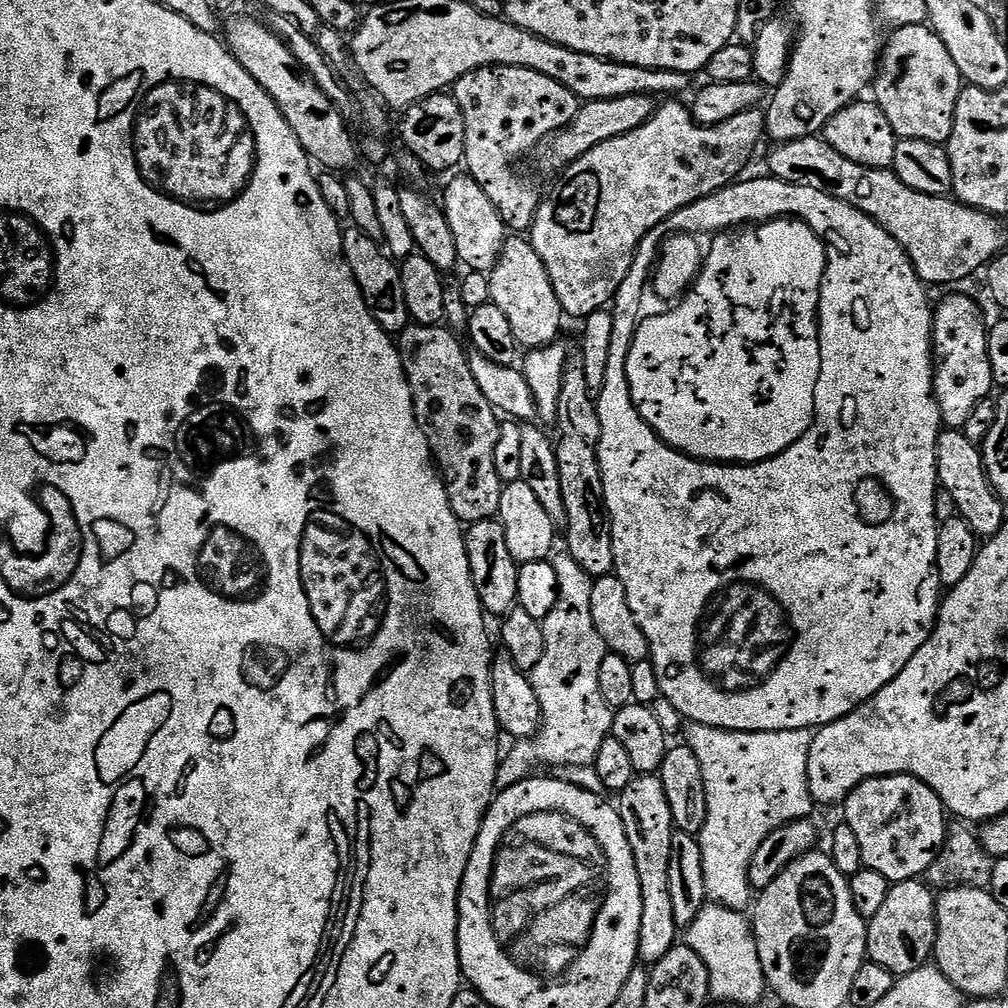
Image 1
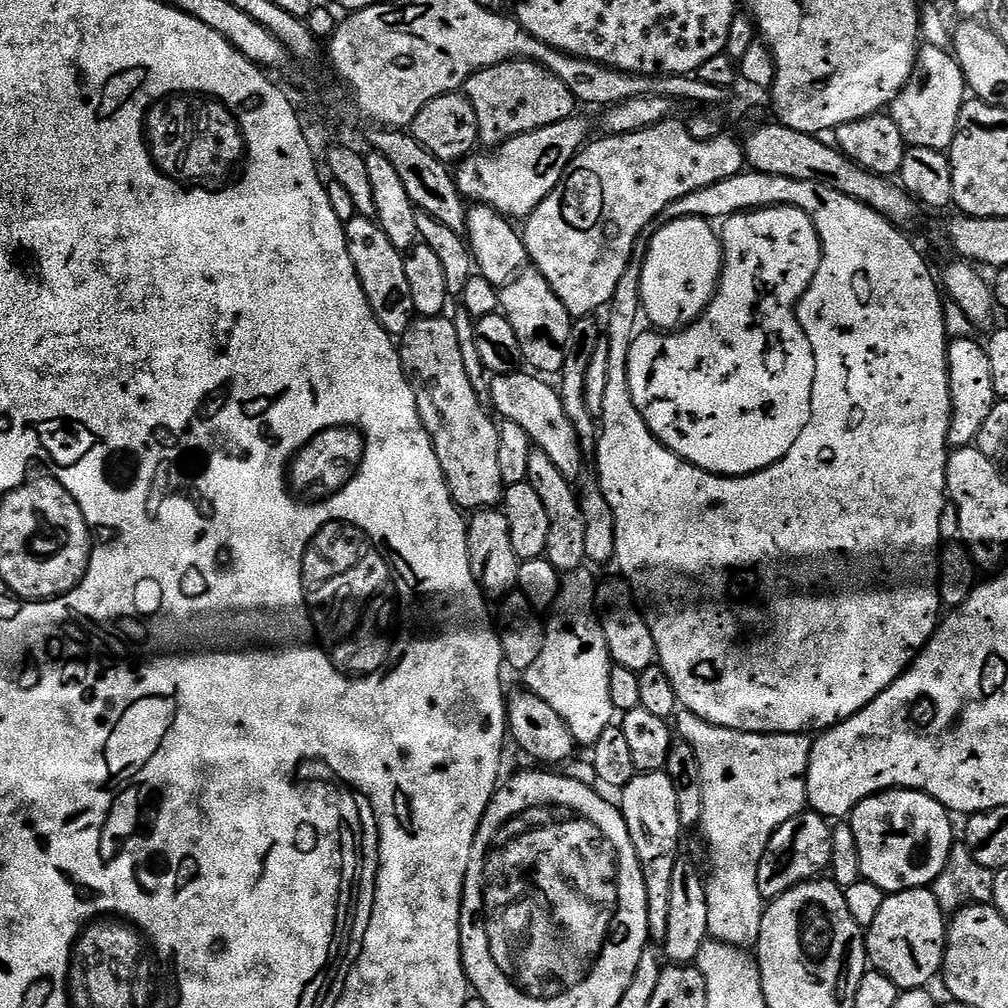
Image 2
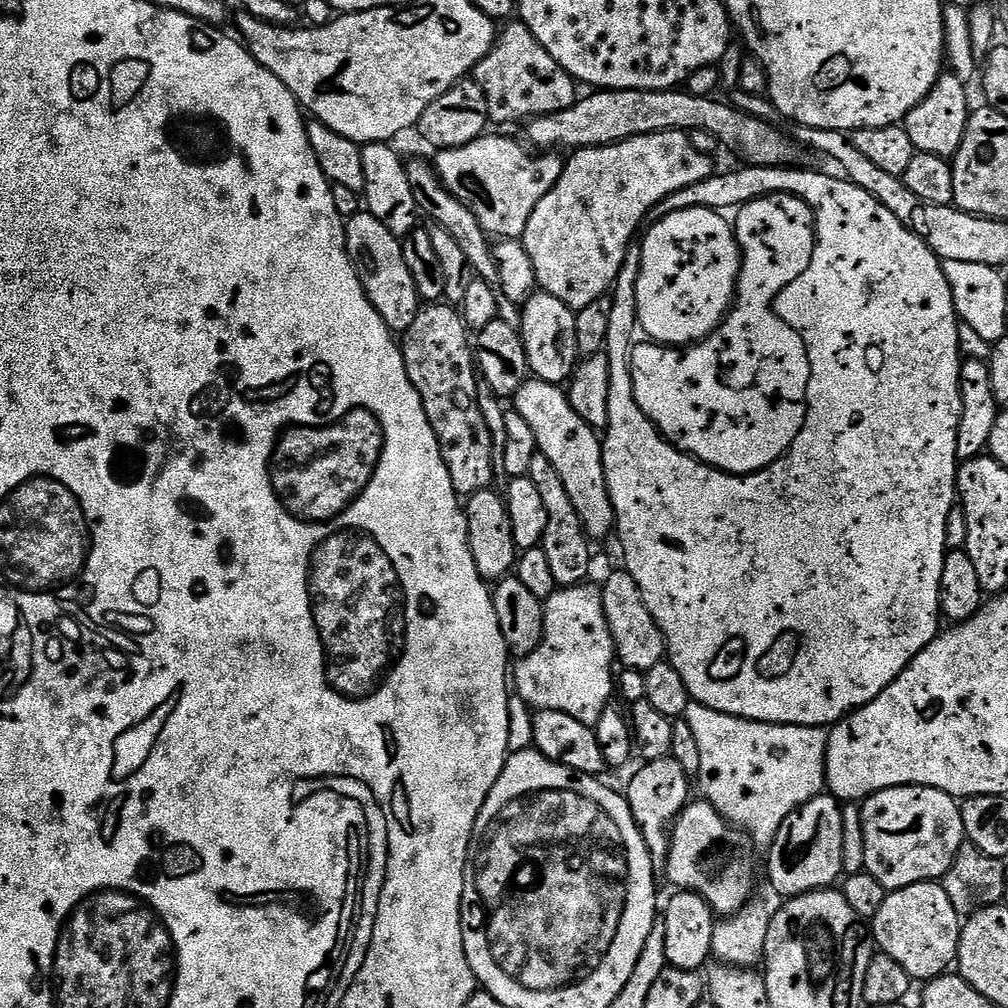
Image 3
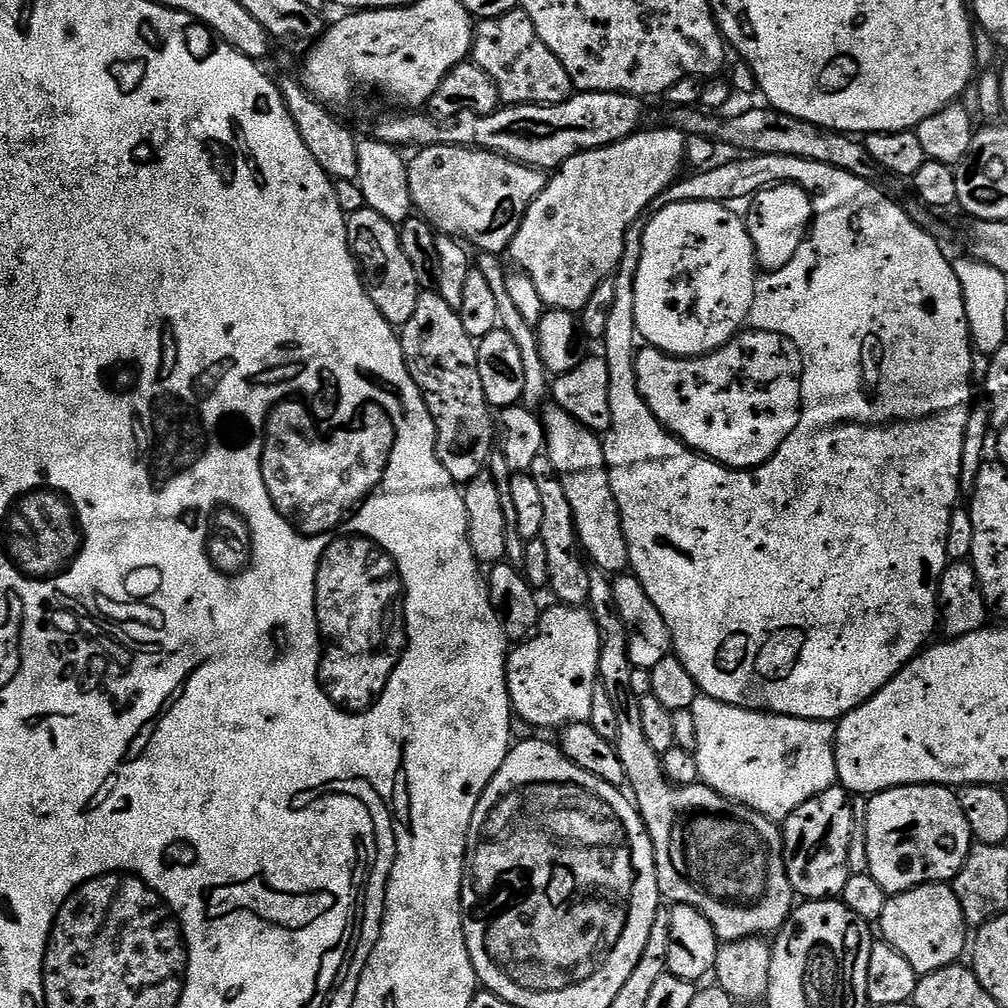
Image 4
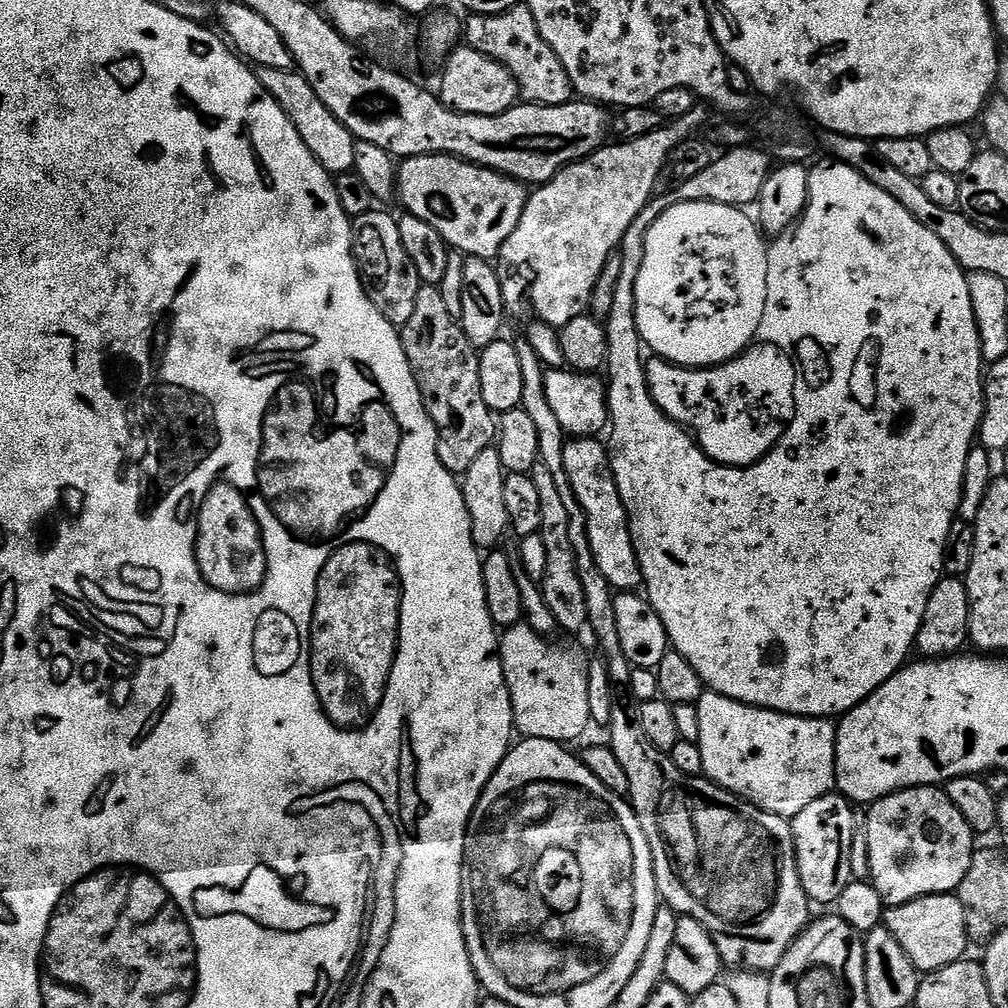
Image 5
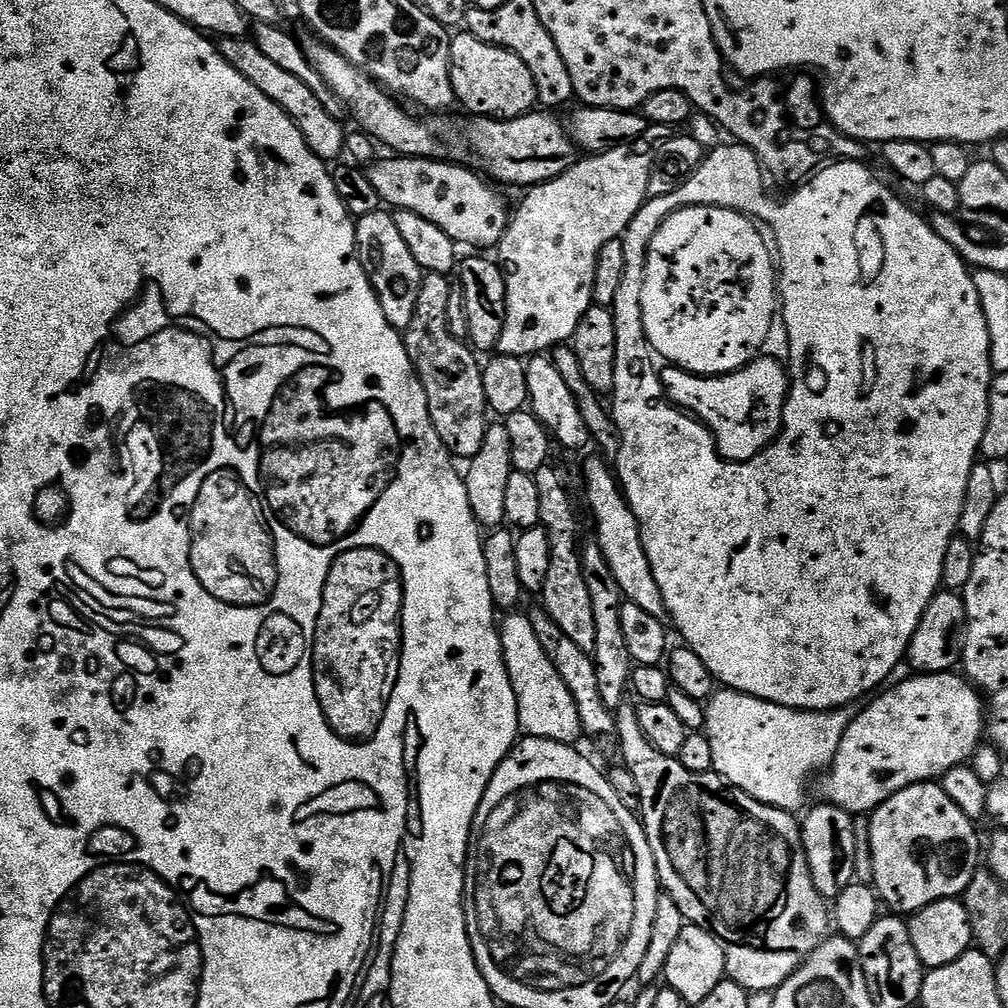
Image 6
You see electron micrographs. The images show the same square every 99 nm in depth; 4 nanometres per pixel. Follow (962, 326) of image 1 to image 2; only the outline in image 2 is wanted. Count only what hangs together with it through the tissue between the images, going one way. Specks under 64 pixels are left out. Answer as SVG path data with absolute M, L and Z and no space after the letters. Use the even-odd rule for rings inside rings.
M953 339L948 345L948 377L952 403L948 443L952 448L966 448L975 445L978 430L982 430L984 419L990 410L994 410L998 399L994 390L994 374L990 374L990 358L984 344L976 340Z

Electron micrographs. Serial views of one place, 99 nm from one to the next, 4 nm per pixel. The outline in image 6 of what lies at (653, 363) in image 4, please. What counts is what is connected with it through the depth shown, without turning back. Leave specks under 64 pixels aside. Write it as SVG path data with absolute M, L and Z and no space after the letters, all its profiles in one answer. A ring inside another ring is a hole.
M769 361L739 368L726 376L695 376L675 366L661 369L660 381L674 403L700 412L710 424L779 424L784 419L789 375L781 374Z

